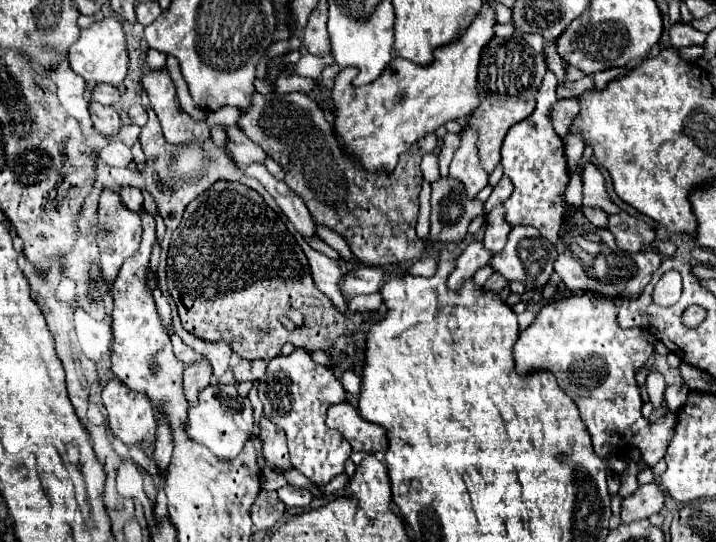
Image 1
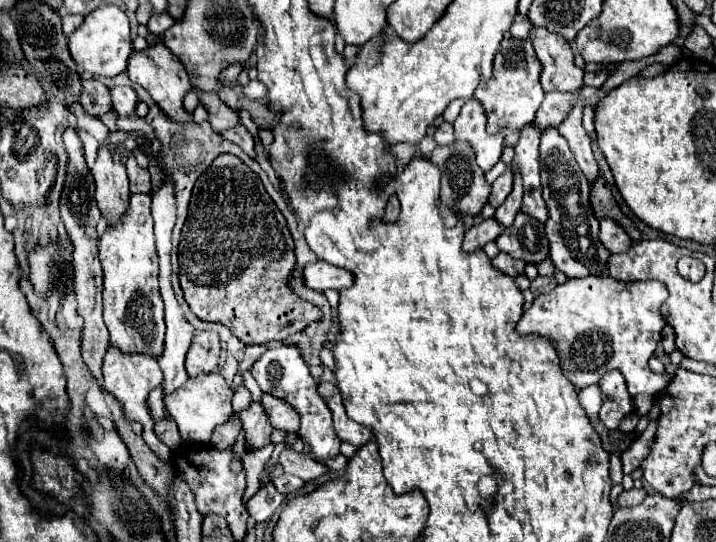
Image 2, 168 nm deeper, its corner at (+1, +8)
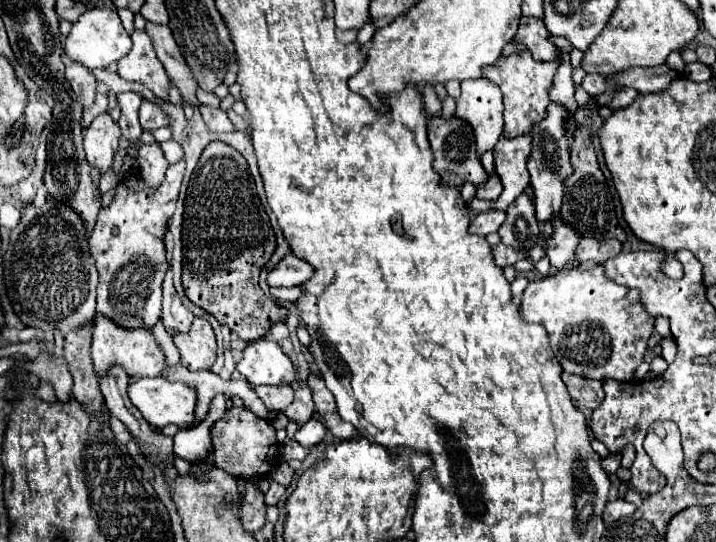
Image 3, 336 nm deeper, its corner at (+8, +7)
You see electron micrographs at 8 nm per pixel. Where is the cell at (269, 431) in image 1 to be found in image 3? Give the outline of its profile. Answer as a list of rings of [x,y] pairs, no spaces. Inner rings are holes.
[[[264,385],[264,387],[256,387],[256,393],[264,401],[268,411],[276,411],[276,413],[286,409],[294,399],[294,391],[290,385],[282,385],[282,387]]]

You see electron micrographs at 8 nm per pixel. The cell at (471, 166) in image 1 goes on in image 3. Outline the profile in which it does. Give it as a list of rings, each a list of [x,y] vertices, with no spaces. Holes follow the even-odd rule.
[[[484,77],[462,81],[462,95],[456,101],[456,113],[472,125],[478,155],[494,149],[498,143],[504,127],[502,111],[504,103],[498,85]]]

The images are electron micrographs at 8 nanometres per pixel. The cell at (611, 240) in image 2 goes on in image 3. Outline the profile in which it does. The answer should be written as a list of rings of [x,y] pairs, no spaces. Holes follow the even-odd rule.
[[[582,237],[578,241],[576,247],[576,263],[582,261],[594,261],[594,263],[604,263],[606,259],[612,259],[620,253],[620,243],[616,239],[604,239],[604,241],[596,241],[596,239],[586,239]]]

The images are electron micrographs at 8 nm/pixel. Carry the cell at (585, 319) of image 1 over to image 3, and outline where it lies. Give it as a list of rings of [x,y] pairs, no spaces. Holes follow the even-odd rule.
[[[594,265],[592,269],[562,269],[556,275],[548,275],[544,279],[532,281],[522,295],[522,317],[530,323],[540,323],[546,327],[550,335],[550,345],[554,357],[562,365],[564,371],[588,377],[588,379],[618,379],[632,381],[634,369],[642,363],[648,337],[654,331],[654,317],[648,315],[638,299],[638,291],[630,291],[624,285],[614,283],[606,277],[602,265]]]

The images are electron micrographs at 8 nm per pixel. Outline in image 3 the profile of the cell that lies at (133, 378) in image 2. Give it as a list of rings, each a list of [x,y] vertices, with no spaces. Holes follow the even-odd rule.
[[[96,313],[92,331],[92,361],[98,373],[106,373],[106,369],[110,369],[112,365],[122,365],[130,377],[140,379],[158,377],[164,369],[166,355],[154,339],[152,329],[122,329],[120,325],[114,325],[114,321],[110,321],[108,317],[102,317],[102,313]]]

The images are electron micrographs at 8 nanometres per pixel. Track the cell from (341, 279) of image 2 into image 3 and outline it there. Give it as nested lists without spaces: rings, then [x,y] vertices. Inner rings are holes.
[[[286,255],[268,273],[268,285],[270,287],[294,287],[294,285],[300,285],[302,281],[308,281],[312,273],[314,273],[314,269],[306,261],[294,257],[294,255]]]

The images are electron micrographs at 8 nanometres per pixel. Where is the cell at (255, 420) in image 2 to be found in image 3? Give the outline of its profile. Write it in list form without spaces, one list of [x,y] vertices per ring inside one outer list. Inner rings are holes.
[[[230,407],[222,419],[212,425],[212,441],[214,441],[214,463],[220,469],[226,469],[230,475],[250,481],[268,475],[278,463],[278,439],[276,429],[262,417],[254,415],[246,407]]]

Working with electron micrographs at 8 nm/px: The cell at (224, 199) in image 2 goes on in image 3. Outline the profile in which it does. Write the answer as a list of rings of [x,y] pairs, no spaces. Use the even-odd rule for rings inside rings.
[[[212,141],[192,173],[184,201],[184,273],[188,299],[206,309],[244,341],[266,335],[270,325],[286,319],[286,309],[264,295],[258,285],[260,269],[276,247],[276,237],[256,195],[246,159],[230,145]]]

